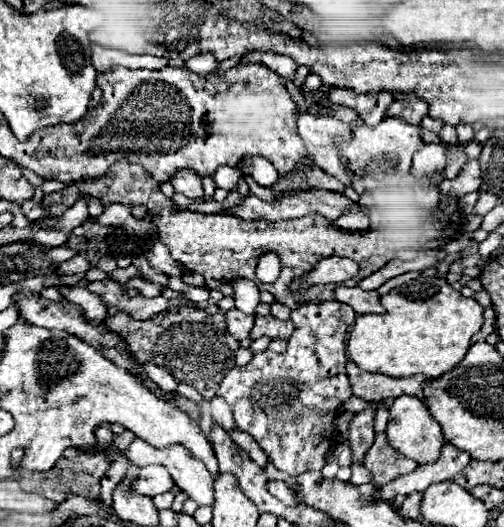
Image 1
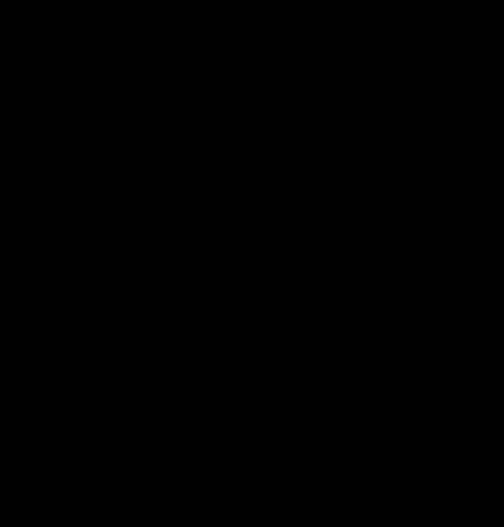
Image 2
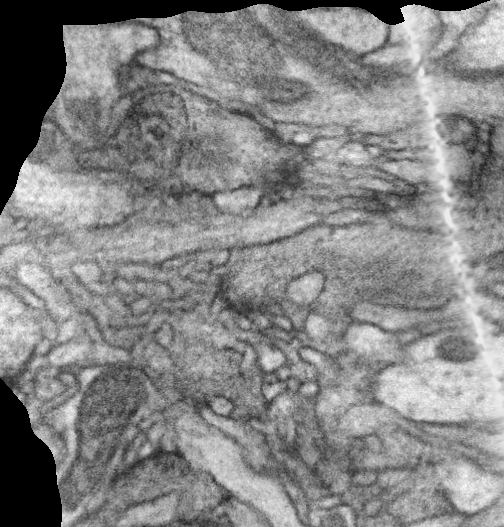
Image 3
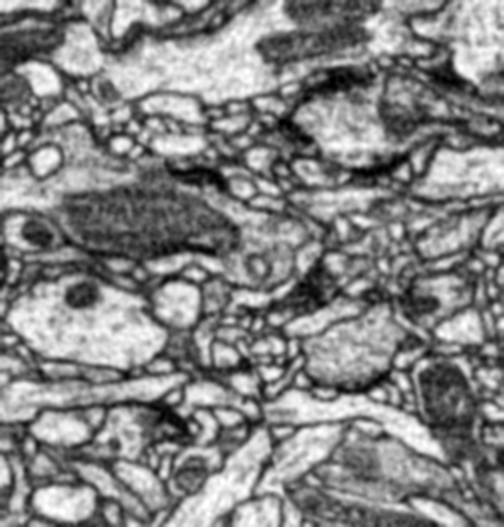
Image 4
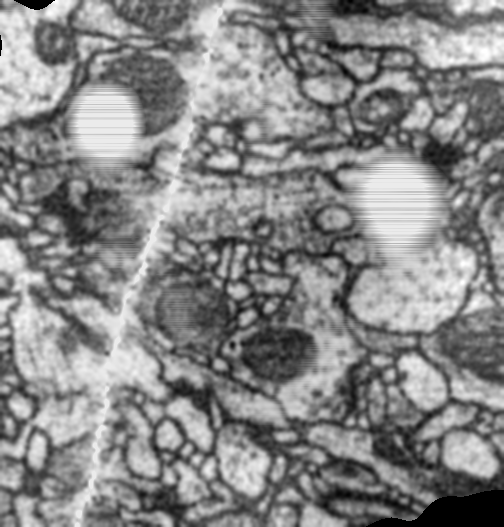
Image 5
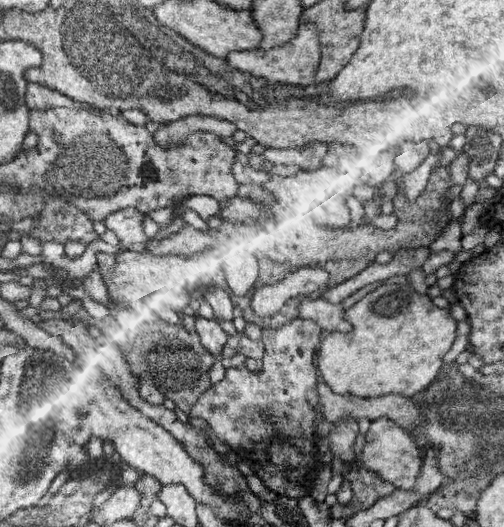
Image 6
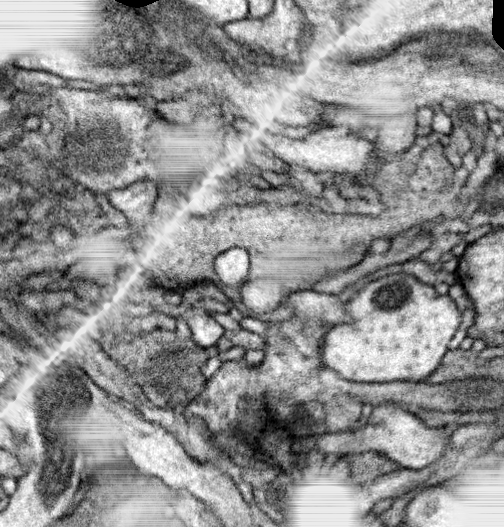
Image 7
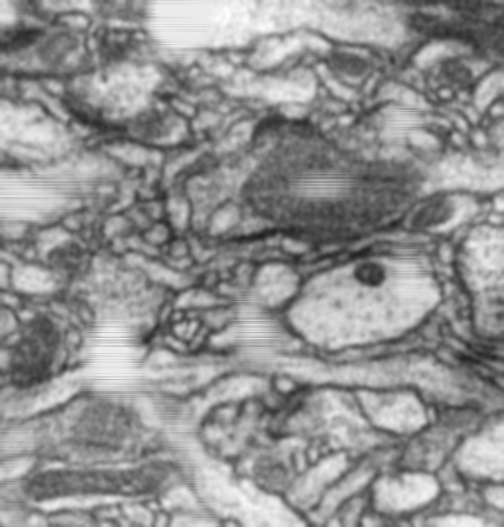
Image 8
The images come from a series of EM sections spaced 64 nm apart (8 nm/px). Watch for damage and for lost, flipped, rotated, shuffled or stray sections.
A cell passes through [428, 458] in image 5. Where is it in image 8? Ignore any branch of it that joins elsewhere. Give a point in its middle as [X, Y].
[351, 511]

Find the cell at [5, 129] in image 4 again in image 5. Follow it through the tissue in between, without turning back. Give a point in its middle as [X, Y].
[443, 131]

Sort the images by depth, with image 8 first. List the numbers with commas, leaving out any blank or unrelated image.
8, 4, 3, 7, 6, 1, 5

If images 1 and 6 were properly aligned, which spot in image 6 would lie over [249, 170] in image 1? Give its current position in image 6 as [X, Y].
[192, 211]

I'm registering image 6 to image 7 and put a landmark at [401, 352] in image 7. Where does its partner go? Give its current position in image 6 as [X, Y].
[397, 363]

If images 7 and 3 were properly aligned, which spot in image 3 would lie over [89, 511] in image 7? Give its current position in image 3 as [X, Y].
[122, 506]

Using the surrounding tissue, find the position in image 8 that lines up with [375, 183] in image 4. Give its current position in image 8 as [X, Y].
[106, 141]

